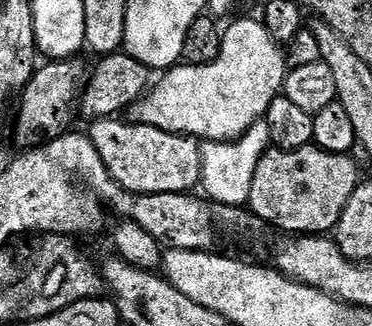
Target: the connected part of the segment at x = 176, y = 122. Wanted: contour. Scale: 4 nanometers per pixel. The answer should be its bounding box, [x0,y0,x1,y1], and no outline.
[130,18,286,143]

